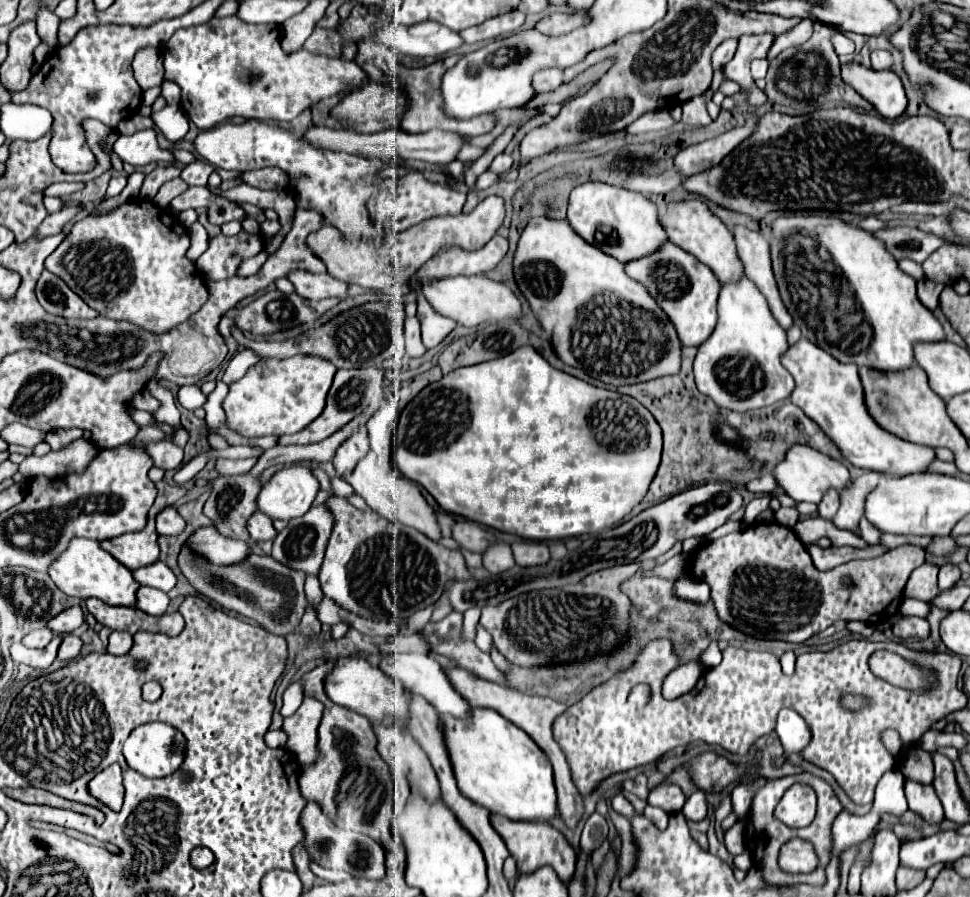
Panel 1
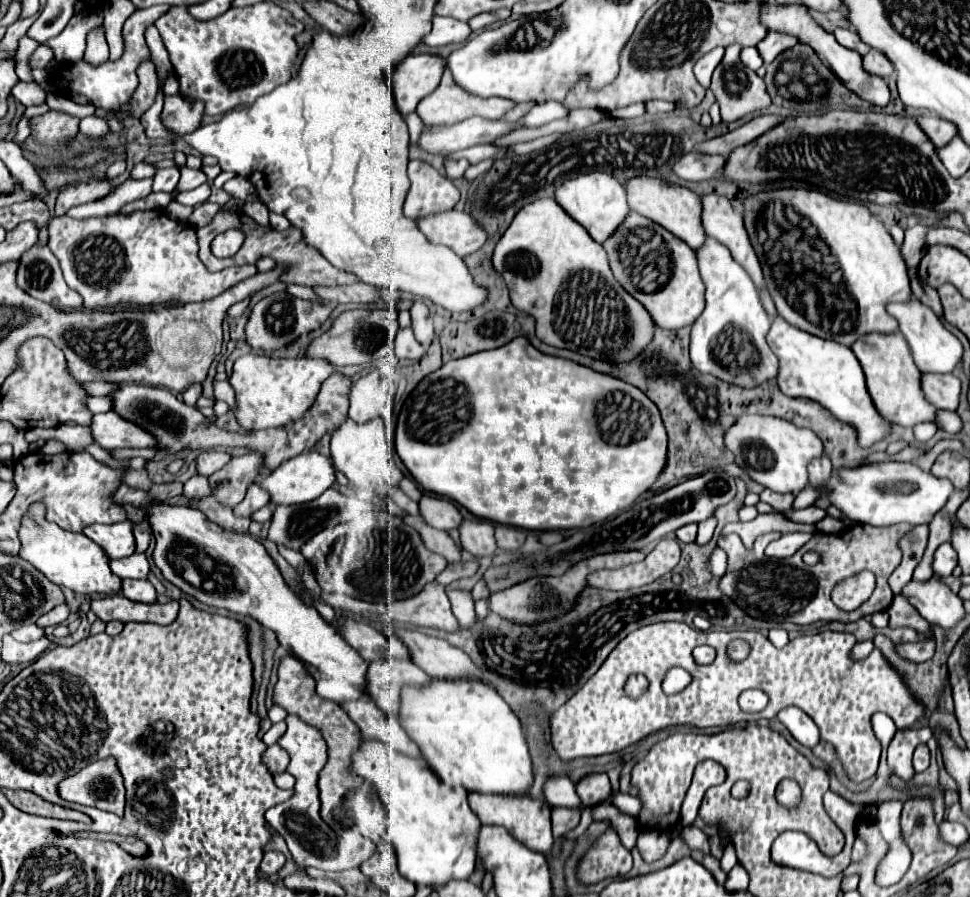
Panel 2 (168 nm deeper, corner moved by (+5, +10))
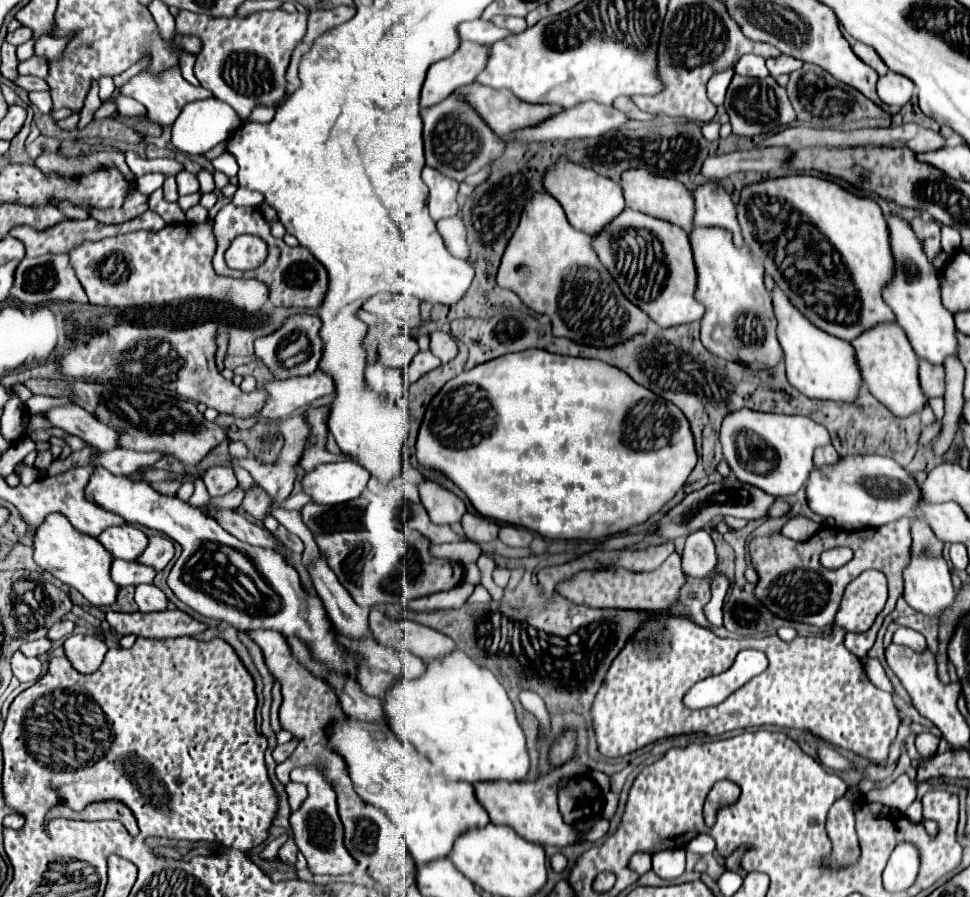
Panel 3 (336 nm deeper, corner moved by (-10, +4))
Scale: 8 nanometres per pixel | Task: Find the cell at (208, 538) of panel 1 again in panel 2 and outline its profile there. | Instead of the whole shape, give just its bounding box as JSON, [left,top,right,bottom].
[115,484,369,704]

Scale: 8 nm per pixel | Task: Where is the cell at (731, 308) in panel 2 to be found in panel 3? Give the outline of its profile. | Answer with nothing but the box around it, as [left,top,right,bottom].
[690,228,782,370]

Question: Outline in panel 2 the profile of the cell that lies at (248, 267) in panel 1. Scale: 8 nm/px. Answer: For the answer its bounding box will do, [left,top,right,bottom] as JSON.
[49,208,257,310]

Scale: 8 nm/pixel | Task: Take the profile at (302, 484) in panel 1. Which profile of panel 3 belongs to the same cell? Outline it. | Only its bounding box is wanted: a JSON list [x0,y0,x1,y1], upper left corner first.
[302,460,370,504]

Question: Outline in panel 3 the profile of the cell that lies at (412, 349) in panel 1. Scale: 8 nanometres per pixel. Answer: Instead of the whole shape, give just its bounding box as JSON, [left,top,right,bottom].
[404,352,440,384]

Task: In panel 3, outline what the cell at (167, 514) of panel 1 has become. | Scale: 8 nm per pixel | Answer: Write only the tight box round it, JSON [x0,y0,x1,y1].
[136,536,174,572]

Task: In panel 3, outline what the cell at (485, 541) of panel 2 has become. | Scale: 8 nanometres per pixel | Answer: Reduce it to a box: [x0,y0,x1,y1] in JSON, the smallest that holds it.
[462,512,500,542]

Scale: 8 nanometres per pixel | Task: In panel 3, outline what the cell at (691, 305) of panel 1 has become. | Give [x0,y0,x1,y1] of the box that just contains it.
[592,208,704,328]

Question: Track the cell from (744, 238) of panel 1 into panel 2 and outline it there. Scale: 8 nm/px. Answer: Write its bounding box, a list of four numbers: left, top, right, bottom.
[701,194,765,290]

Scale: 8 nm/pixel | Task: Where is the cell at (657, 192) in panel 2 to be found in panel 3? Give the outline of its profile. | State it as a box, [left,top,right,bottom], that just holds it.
[620,168,694,232]

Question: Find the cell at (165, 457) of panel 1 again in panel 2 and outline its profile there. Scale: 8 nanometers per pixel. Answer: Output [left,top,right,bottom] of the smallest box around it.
[91,412,157,450]

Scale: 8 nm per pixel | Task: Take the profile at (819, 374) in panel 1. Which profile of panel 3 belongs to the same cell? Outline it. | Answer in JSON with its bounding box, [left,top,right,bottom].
[772,288,862,402]

